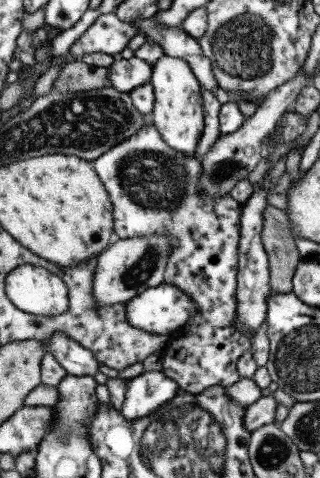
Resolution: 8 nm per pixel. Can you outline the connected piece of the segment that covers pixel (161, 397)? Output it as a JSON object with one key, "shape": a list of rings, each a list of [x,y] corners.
{"shape":[[[161,371],[142,372],[130,380],[126,379],[125,399],[120,413],[128,421],[148,417],[181,392],[178,384]]]}

